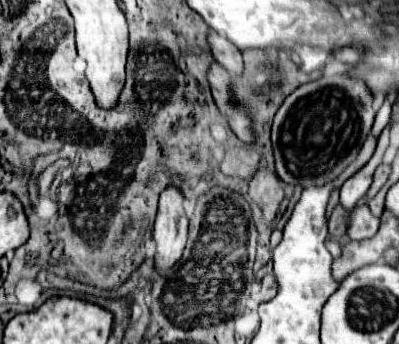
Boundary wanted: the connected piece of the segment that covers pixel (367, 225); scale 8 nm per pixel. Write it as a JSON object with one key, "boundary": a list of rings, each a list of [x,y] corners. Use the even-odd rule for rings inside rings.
{"boundary":[[[367,205],[355,207],[353,211],[353,221],[349,225],[349,237],[351,239],[369,239],[377,233],[379,229],[379,219],[369,213]]]}

